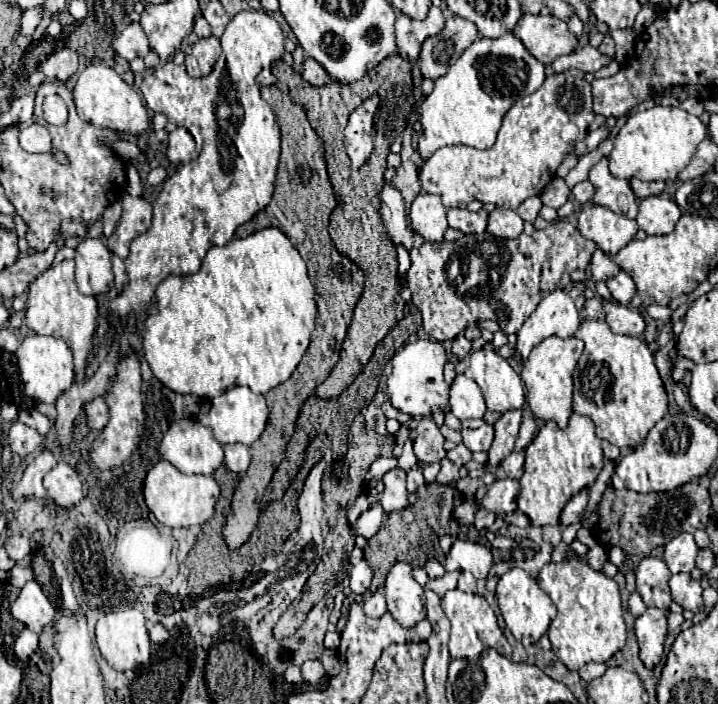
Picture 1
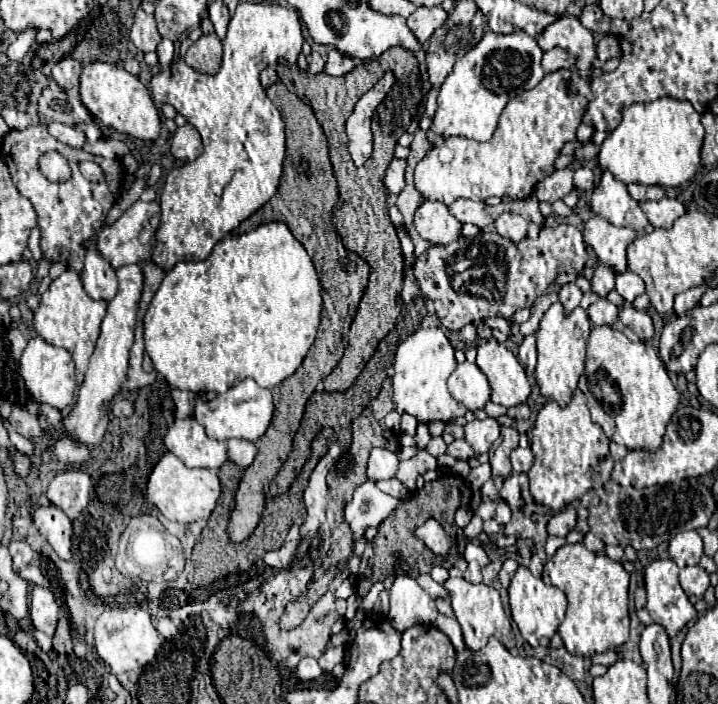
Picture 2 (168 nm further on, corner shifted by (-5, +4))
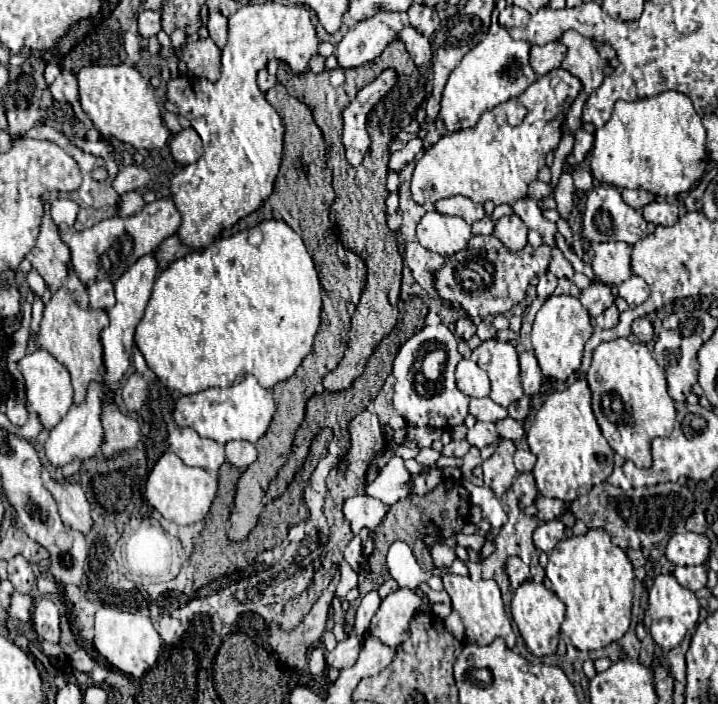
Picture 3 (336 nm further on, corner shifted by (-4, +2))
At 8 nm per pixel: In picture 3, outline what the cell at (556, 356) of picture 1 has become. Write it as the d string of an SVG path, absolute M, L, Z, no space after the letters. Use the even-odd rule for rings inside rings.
M558 295L548 297L542 309L536 313L532 327L532 347L542 369L542 375L552 381L566 381L574 371L578 371L582 361L582 351L586 341L592 337L592 323L588 311L582 307L578 297Z

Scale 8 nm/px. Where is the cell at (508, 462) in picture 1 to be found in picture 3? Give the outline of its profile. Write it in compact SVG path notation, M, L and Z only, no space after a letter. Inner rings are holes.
M516 451L514 455L514 465L518 469L518 473L526 473L526 471L532 471L536 463L536 455L530 453L530 451Z

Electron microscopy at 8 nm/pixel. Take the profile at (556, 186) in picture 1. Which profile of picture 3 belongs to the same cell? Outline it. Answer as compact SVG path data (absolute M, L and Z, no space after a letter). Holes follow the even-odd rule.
M532 181L532 185L528 187L528 197L536 199L536 201L542 201L544 197L552 195L556 191L556 187L552 187L550 183L542 183L542 181Z

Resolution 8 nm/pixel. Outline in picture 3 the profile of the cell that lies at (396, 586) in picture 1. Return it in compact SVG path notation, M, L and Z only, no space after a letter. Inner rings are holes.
M400 587L398 591L392 591L376 611L370 633L376 635L382 643L390 647L398 647L404 641L404 635L408 631L410 621L418 611L430 611L432 603L424 601L414 589Z

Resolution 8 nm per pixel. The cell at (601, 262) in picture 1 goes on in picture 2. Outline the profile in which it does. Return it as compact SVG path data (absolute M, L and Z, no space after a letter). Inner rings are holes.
M599 265L595 269L595 275L591 279L591 291L599 297L607 297L607 293L615 287L615 273L613 269L605 267L605 265Z

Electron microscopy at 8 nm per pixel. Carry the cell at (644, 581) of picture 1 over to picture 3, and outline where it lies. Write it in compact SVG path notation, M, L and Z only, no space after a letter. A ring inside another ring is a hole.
M662 573L654 577L654 583L650 587L650 597L648 597L648 613L652 617L652 625L650 625L650 635L652 639L664 649L670 651L672 647L680 645L680 641L684 639L684 635L688 633L688 629L694 629L698 623L698 613L700 613L700 605L696 595L690 589L684 589L682 585L678 585L678 581L674 579L674 575L670 573Z

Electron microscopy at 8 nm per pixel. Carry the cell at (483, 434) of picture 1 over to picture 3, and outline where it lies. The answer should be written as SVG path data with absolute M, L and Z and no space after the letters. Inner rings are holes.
M476 421L476 425L472 429L468 429L468 443L478 447L478 449L484 449L492 443L498 443L500 435L494 427L494 423L484 423L484 421Z

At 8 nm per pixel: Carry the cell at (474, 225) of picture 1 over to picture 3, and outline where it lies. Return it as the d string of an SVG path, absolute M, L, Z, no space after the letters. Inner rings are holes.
M460 195L448 197L448 199L440 199L440 201L436 201L434 207L436 207L436 211L440 211L444 215L458 215L458 217L462 217L468 225L472 225L474 221L480 221L480 219L486 217L486 211L484 211L482 205L472 203L466 197L460 197Z

